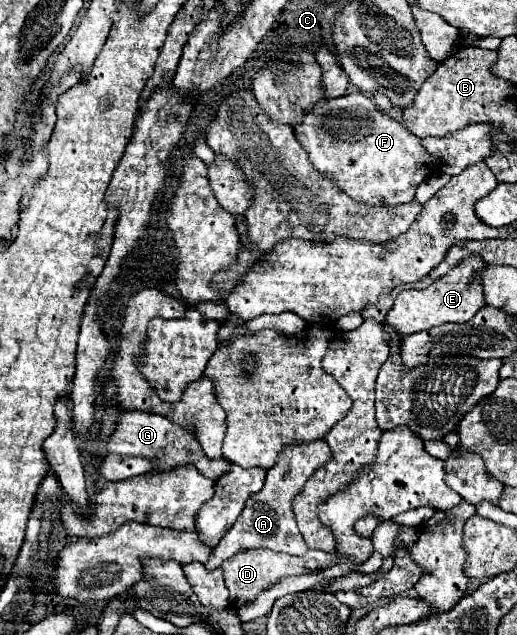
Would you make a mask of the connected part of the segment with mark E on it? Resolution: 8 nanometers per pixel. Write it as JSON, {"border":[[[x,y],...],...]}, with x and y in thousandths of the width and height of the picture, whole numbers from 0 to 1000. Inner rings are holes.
{"border":[[[917,400],[905,409],[894,409],[863,435],[855,435],[851,441],[843,441],[828,454],[820,454],[820,457],[778,457],[770,463],[758,488],[750,491],[747,507],[754,513],[762,513],[778,529],[781,526],[816,523],[820,517],[851,513],[851,510],[863,510],[863,507],[886,507],[886,510],[905,507],[936,482],[932,450],[909,444],[909,438],[917,435],[917,428],[932,425],[936,419],[940,419],[936,409]]]}

